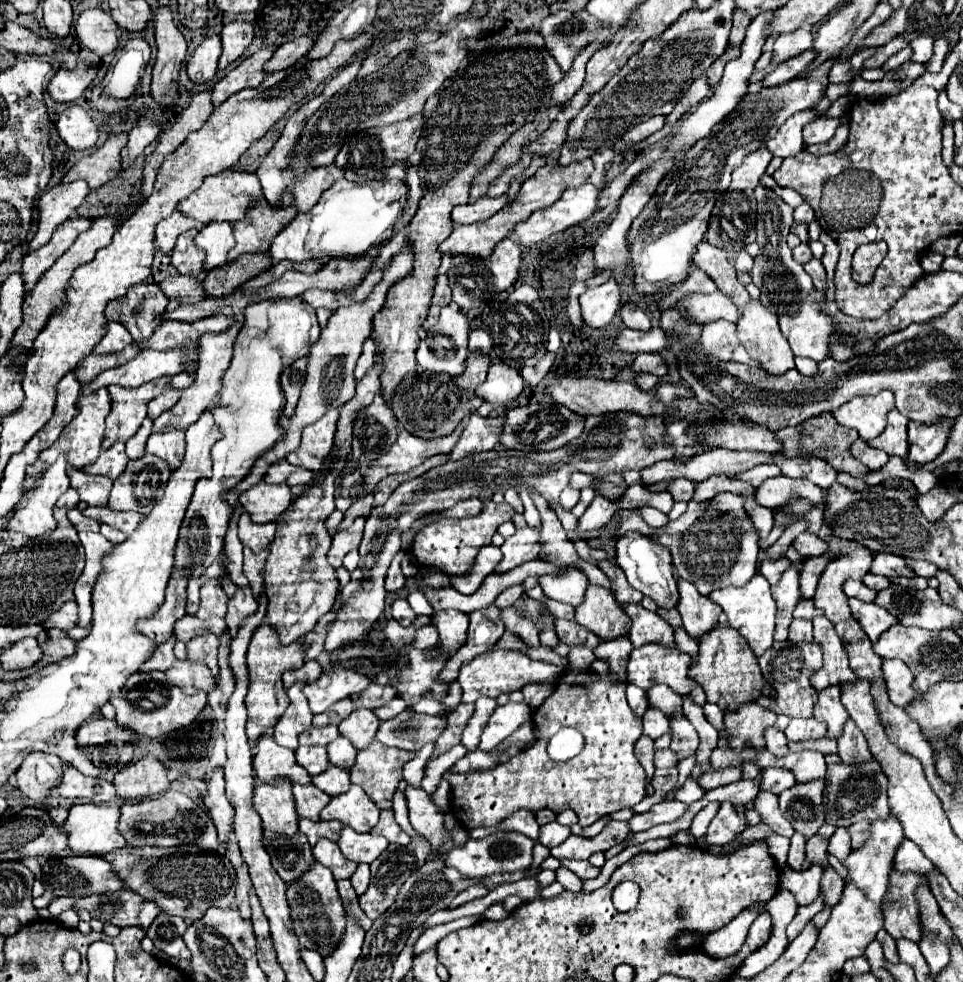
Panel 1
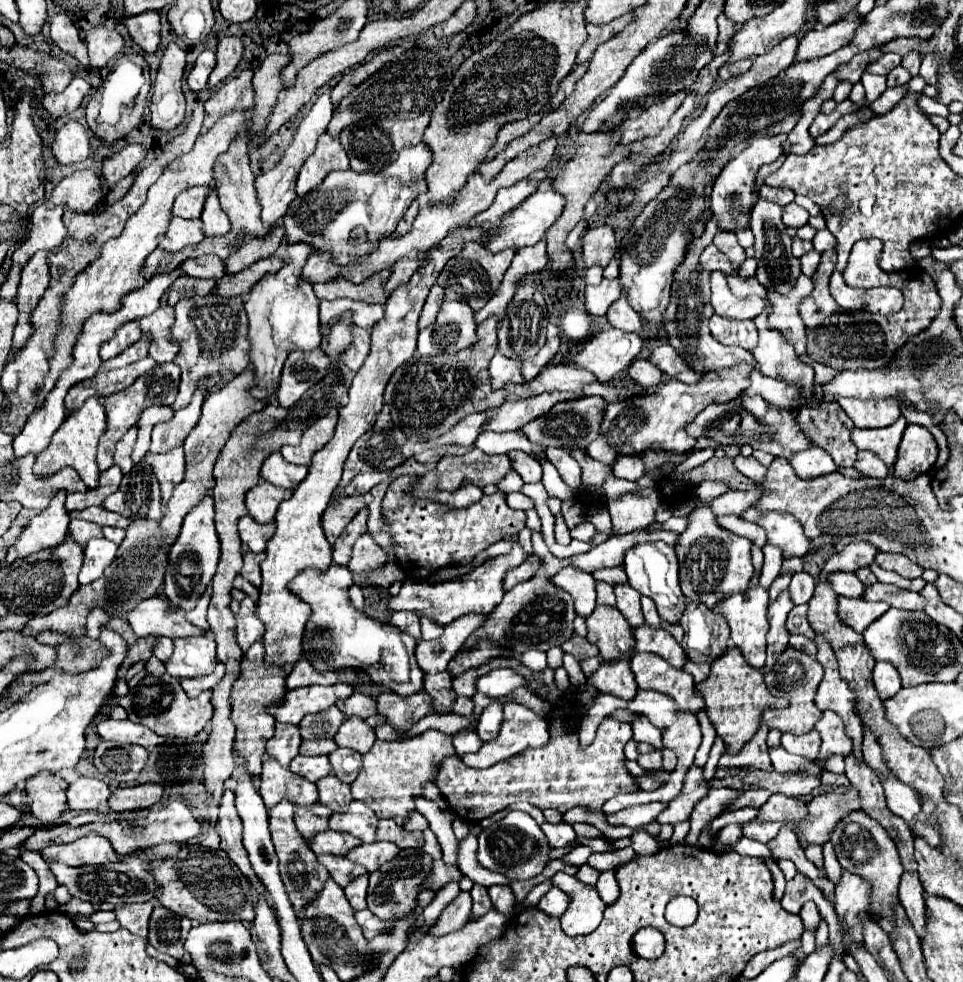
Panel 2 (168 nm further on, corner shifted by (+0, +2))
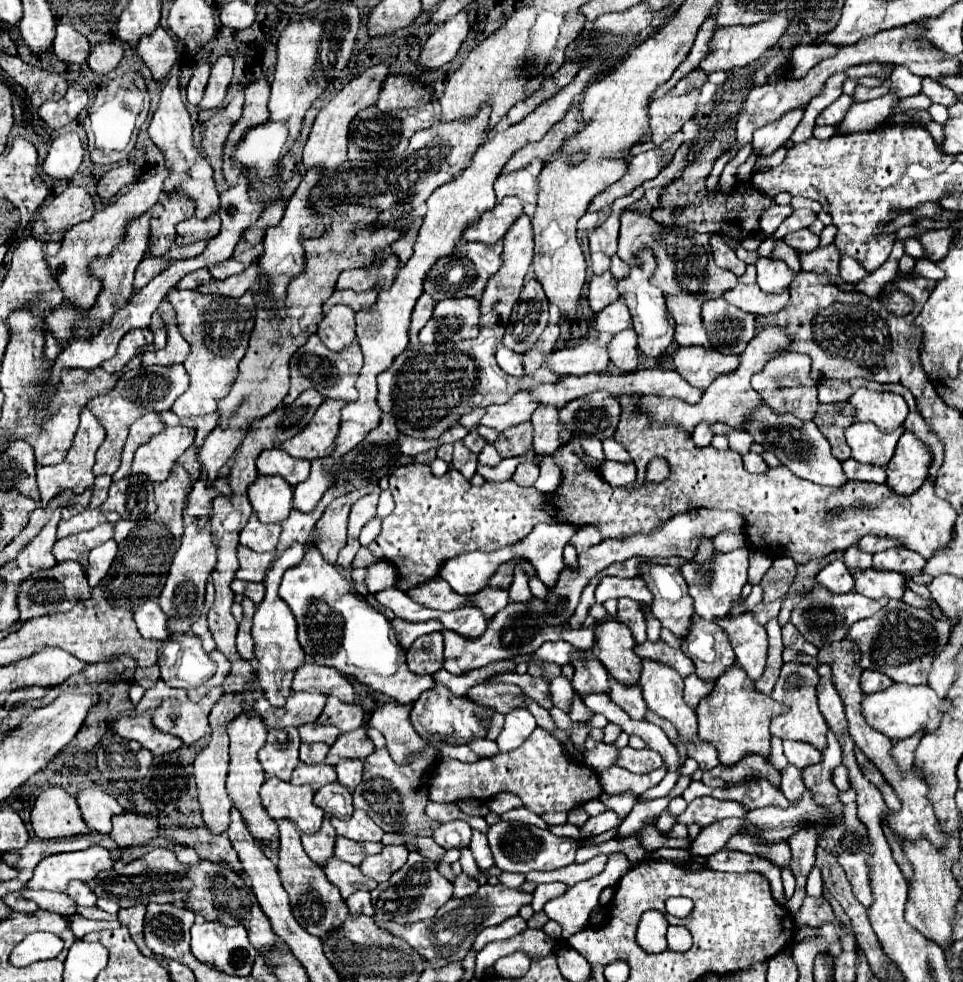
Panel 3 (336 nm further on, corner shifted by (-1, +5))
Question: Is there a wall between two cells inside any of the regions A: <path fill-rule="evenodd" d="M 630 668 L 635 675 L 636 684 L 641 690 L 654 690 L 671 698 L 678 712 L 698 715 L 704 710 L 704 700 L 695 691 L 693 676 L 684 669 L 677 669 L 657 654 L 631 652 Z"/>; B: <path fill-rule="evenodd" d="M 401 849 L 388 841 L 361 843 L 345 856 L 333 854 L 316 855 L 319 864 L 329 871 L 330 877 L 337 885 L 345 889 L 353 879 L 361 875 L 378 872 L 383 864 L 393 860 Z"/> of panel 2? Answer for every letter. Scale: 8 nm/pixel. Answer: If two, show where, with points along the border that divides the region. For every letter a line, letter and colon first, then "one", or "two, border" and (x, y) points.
A: one
B: two, border (345, 857), (358, 863), (369, 873)

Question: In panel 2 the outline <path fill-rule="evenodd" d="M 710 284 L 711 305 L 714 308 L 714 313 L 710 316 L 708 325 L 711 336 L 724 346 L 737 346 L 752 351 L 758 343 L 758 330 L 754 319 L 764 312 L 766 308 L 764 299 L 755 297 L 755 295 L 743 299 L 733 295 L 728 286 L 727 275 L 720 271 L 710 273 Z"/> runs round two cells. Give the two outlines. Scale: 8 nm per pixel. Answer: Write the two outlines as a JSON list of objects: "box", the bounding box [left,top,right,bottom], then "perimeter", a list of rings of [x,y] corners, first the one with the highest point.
[{"box":[710,271,766,320],"perimeter":[[[720,271],[710,273],[711,305],[714,313],[728,319],[749,320],[761,315],[766,308],[763,298],[739,298],[729,289],[727,275]]]},{"box":[708,313,758,351],"perimeter":[[[713,313],[708,326],[711,336],[724,346],[737,346],[752,351],[758,343],[758,330],[754,319],[728,319]]]}]

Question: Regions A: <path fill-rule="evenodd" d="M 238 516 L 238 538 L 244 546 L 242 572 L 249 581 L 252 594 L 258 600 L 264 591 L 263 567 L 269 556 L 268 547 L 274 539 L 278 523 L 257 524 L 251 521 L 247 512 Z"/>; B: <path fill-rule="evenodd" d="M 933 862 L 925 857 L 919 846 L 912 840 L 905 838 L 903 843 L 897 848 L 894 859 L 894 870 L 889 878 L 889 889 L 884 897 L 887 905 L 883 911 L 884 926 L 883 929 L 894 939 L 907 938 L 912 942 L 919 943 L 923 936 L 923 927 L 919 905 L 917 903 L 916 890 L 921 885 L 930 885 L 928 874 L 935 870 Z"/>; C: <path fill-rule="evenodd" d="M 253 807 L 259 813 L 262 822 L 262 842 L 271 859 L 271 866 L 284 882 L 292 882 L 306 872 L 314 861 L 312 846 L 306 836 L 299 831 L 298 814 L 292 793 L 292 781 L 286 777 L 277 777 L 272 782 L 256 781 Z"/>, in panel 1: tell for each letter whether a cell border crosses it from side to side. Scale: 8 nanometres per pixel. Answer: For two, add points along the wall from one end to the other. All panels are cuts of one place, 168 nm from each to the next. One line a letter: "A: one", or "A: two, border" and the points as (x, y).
A: two, border (244, 548), (248, 547), (256, 553), (265, 548), (267, 549)
B: two, border (894, 868), (901, 873), (916, 872), (927, 875)
C: one

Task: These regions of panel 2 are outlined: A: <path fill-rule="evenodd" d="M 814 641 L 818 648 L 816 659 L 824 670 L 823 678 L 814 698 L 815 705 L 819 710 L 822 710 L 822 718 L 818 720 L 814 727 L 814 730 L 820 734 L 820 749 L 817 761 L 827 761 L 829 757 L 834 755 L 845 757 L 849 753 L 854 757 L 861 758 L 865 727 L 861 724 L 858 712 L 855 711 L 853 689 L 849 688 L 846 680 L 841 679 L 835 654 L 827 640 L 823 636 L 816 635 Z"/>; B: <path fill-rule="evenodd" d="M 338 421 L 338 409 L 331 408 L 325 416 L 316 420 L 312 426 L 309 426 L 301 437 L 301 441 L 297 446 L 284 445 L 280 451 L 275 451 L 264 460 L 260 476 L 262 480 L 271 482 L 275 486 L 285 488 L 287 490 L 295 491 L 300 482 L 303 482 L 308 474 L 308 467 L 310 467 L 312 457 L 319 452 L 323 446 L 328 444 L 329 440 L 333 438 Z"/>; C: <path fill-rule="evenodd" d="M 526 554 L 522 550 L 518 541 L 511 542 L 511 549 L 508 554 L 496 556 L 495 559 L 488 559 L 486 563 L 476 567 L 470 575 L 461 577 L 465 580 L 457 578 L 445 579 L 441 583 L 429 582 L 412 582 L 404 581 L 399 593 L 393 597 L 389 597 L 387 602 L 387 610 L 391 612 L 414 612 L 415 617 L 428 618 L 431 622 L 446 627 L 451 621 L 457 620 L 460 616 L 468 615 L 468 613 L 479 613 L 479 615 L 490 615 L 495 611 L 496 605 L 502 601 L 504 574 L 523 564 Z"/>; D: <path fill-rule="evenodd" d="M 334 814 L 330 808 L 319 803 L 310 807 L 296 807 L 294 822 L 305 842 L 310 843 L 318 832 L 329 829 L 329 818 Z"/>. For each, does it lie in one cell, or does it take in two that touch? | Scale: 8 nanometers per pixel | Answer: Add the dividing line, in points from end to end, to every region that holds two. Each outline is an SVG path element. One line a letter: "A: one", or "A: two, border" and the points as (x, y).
A: two, border (822, 711), (832, 710), (843, 722), (845, 735), (851, 742), (851, 752)
B: two, border (280, 451), (280, 454), (289, 462), (307, 467)
C: one
D: one

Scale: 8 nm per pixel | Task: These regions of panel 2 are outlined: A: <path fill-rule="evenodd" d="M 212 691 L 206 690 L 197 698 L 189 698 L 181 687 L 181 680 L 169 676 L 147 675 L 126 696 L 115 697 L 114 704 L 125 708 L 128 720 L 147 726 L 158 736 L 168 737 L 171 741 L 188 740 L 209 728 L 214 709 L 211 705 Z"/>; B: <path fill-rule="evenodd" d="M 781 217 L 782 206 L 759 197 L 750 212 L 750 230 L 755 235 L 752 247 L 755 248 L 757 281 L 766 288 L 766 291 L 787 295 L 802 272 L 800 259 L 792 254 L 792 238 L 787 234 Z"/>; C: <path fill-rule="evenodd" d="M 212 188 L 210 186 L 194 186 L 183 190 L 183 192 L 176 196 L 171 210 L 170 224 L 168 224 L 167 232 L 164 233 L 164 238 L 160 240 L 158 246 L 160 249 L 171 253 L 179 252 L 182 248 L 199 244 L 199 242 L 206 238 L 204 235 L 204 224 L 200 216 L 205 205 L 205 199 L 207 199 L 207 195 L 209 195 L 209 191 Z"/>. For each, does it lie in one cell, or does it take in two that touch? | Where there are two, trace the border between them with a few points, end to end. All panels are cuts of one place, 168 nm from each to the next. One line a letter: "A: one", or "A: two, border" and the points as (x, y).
A: one
B: one
C: two, border (172, 217), (180, 216), (199, 219)

